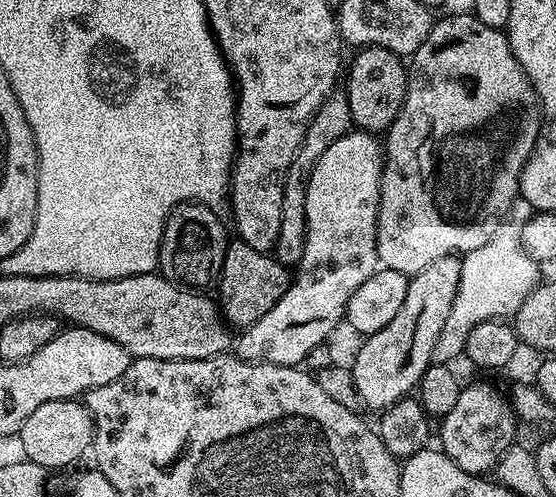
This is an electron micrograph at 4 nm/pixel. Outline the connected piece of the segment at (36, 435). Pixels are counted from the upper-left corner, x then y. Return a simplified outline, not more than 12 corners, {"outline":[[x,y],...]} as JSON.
{"outline":[[82,400],[41,403],[17,440],[48,471],[81,460],[95,424]]}

